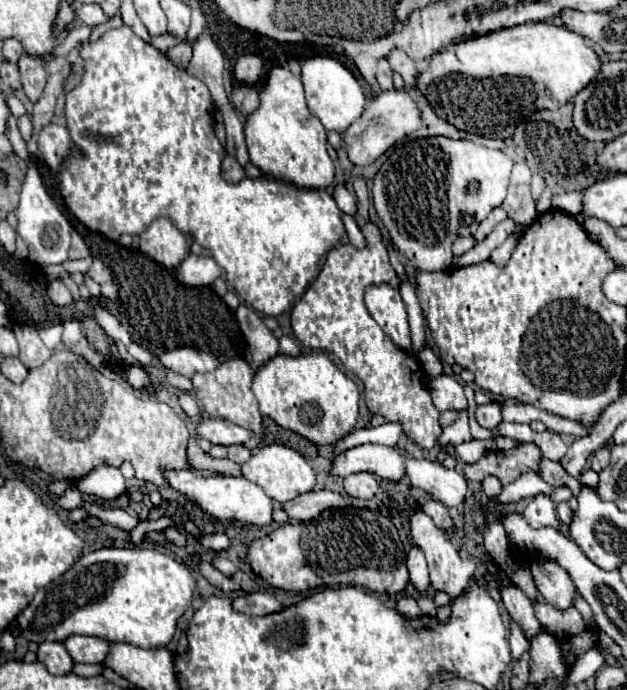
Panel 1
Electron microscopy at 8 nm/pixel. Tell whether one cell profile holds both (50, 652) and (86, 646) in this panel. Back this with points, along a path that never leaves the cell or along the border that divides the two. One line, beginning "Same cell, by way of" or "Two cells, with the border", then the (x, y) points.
Two cells, with the border (63, 643), (65, 649), (69, 652), (69, 655), (71, 655), (73, 661), (76, 664)

